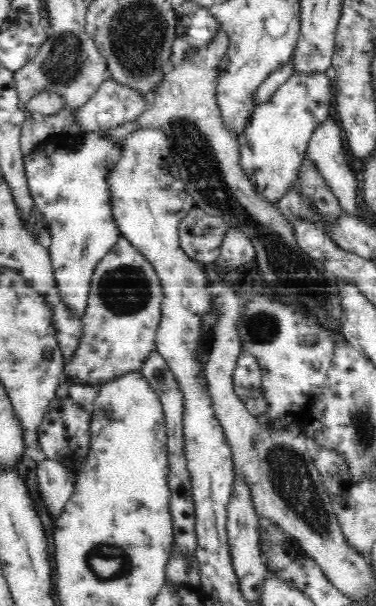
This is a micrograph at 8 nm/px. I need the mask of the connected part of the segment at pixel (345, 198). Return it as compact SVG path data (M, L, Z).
M330 116L324 123L315 127L311 135L309 144L307 145L307 155L310 158L320 176L324 178L328 188L332 190L332 195L340 200L342 210L348 216L358 217L358 182L360 181L359 170L350 167L346 163L346 151L344 151L344 141L342 141L342 128L338 127L338 123Z

